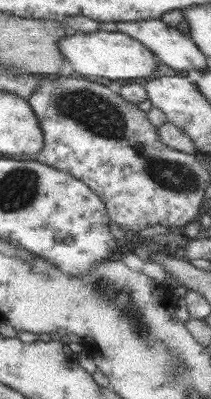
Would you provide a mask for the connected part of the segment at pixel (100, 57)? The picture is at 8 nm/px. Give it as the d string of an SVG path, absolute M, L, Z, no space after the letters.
M78 32L59 43L63 54L70 61L78 76L102 76L111 80L135 80L135 78L153 78L159 68L157 55L148 47L121 32L101 32L88 34Z

